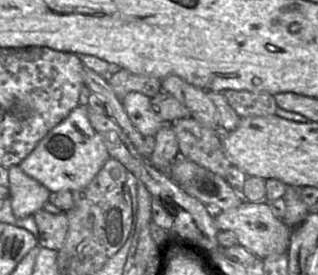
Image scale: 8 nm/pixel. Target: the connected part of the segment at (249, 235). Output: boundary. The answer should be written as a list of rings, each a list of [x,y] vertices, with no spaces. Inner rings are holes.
[[[243,201],[238,207],[225,211],[214,211],[214,222],[219,230],[232,231],[241,246],[260,259],[272,254],[287,253],[292,230],[275,217],[267,203]]]

